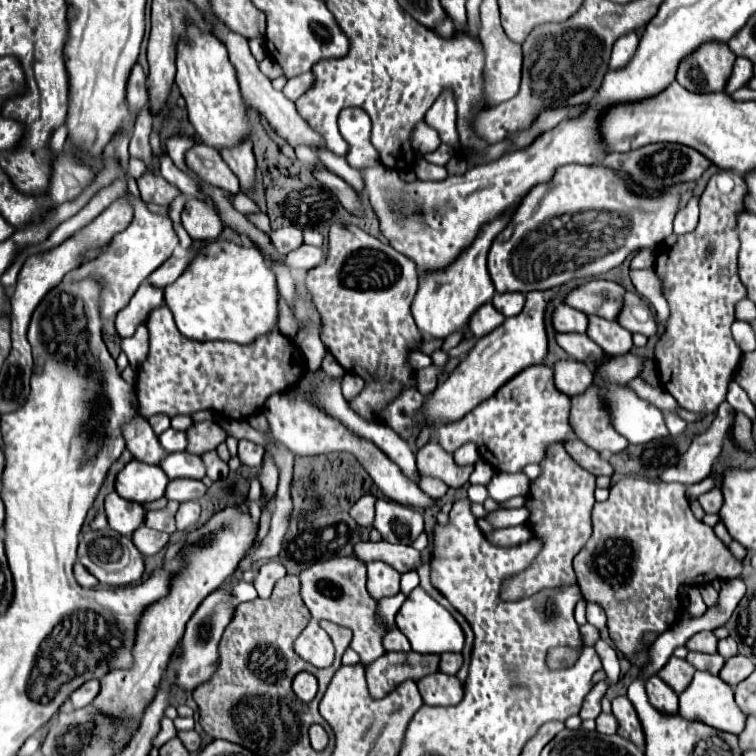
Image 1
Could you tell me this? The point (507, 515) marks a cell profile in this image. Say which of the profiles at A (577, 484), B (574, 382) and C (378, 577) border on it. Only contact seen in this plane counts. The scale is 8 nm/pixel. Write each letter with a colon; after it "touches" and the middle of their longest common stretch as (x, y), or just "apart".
A: touches (528, 513)
B: apart
C: apart

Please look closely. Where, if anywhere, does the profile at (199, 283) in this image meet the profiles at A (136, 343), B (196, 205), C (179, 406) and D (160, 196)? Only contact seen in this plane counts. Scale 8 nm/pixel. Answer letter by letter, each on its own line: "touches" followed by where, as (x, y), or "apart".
A: apart
B: touches (210, 240)
C: touches (210, 340)
D: apart

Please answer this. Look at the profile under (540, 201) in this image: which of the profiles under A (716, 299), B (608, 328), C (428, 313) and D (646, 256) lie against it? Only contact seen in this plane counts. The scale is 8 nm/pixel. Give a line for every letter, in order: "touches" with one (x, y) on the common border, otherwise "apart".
A: touches (663, 240)
B: apart
C: touches (490, 247)
D: touches (645, 247)

